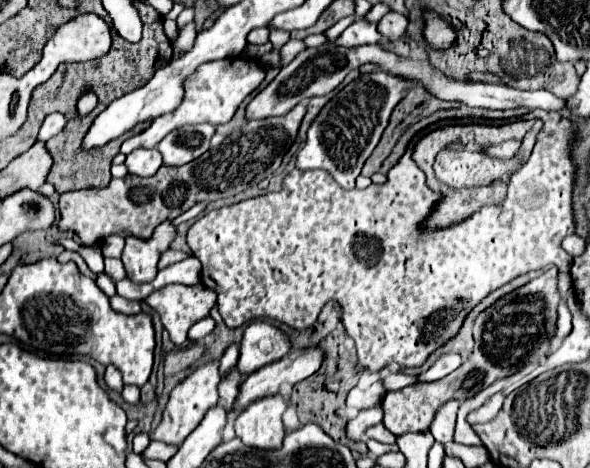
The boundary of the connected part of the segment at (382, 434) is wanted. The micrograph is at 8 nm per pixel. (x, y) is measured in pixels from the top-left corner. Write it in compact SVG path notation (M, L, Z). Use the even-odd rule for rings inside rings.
M376 424L376 426L368 428L368 430L366 430L366 438L374 438L374 440L384 442L384 444L394 444L394 442L396 442L396 436L390 434L384 424Z

